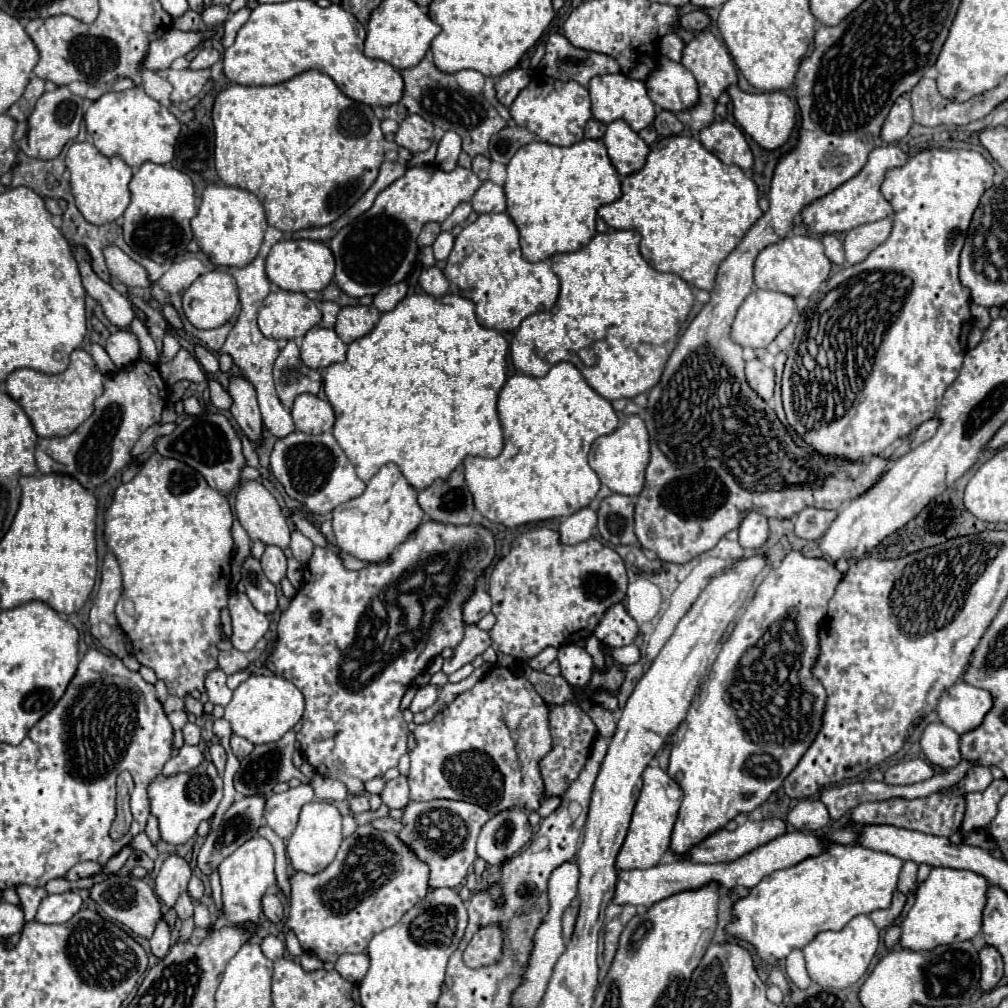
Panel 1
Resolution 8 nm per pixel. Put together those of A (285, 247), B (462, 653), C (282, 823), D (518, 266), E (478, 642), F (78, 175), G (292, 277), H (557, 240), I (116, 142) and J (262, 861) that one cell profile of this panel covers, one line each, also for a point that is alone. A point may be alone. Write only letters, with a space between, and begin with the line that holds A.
A G
B E
C
D
F
H
I
J

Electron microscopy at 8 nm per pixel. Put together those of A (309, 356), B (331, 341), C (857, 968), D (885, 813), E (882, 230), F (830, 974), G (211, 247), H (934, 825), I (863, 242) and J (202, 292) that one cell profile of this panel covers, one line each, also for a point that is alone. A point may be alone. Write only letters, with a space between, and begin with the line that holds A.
A B
C F
D H
E I
G
J

